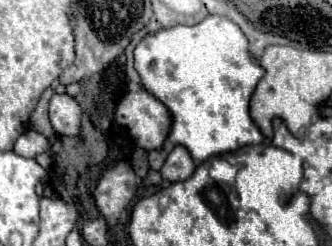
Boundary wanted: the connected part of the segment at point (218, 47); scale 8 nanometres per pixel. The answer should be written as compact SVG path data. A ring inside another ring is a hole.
M206 16L202 22L192 26L176 24L172 28L150 32L134 48L134 68L144 90L156 96L172 116L168 142L188 148L196 164L262 142L260 130L248 114L248 104L258 80L264 76L264 68L252 60L248 40L232 20L222 16Z

